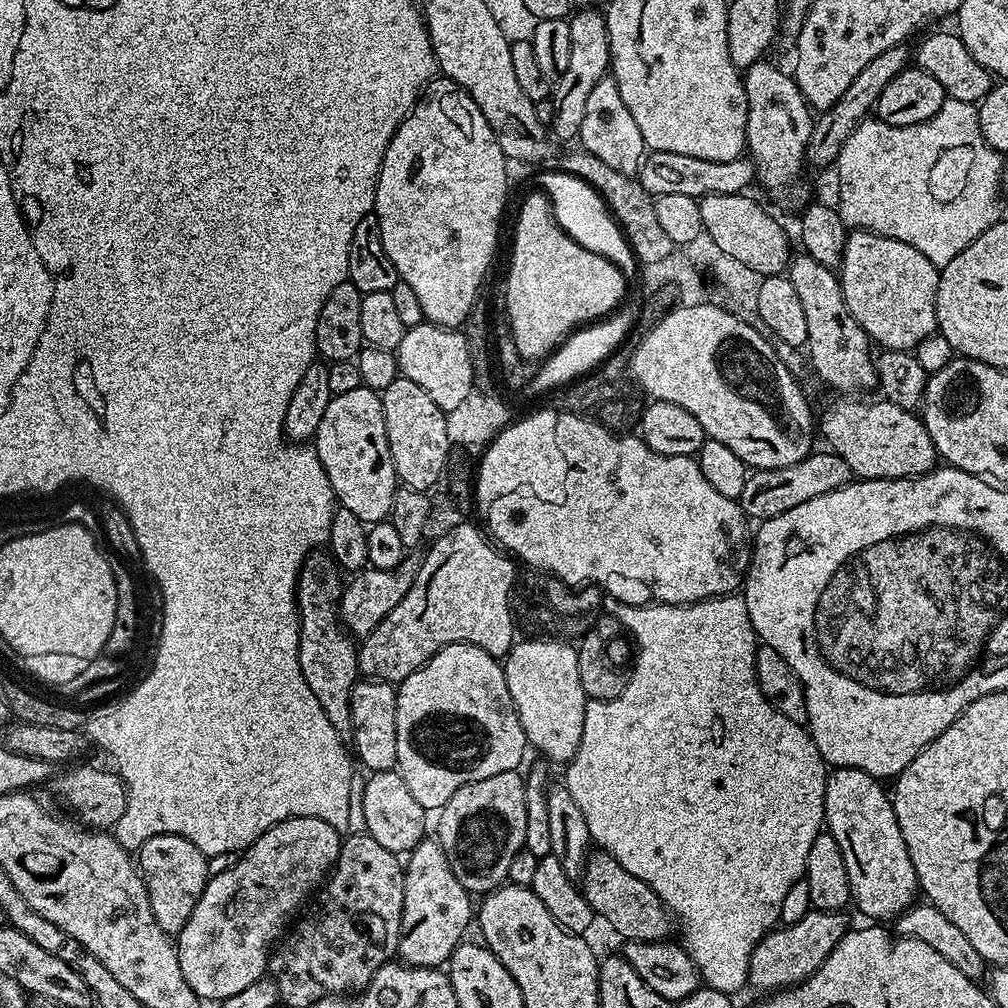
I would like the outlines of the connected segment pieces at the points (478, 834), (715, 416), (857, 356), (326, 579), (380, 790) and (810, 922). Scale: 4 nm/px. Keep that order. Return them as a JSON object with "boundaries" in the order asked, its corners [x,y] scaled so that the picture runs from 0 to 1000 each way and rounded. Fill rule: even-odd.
{"boundaries":[[[[515,765],[490,768],[490,772],[478,772],[478,776],[458,780],[450,792],[436,803],[432,832],[436,833],[450,863],[450,871],[454,871],[466,887],[483,887],[495,881],[504,872],[510,847],[521,844],[523,804],[520,776],[521,771]]],[[[687,300],[672,304],[640,333],[634,334],[635,342],[625,349],[625,373],[637,386],[640,394],[643,392],[647,397],[669,399],[669,403],[685,407],[688,415],[692,415],[699,434],[716,438],[716,442],[724,442],[724,446],[728,446],[728,450],[732,450],[732,454],[736,454],[736,458],[742,461],[743,465],[788,462],[788,458],[796,458],[796,454],[800,454],[807,447],[808,409],[806,413],[806,405],[802,402],[793,379],[786,374],[785,367],[774,358],[773,351],[766,346],[767,338],[747,321],[741,321],[733,313],[724,315],[724,308],[720,312],[714,312],[714,304],[710,301],[708,308],[687,308]],[[696,310],[700,310],[706,319],[696,321]]],[[[801,252],[787,253],[780,273],[784,280],[788,280],[788,288],[792,288],[792,297],[795,298],[796,308],[800,311],[800,350],[802,349],[803,355],[806,356],[807,367],[819,380],[826,381],[829,385],[868,386],[871,378],[867,348],[865,349],[867,341],[841,310],[833,287],[832,273]]],[[[310,546],[298,561],[298,572],[294,574],[294,607],[298,611],[296,657],[300,673],[312,685],[312,692],[315,692],[335,728],[345,732],[349,728],[347,692],[349,682],[355,678],[355,639],[338,618],[337,594],[342,580],[339,564],[328,547]]],[[[396,765],[370,766],[364,771],[366,774],[361,778],[361,787],[356,787],[355,804],[361,809],[361,817],[364,828],[371,831],[383,843],[394,847],[410,845],[420,833],[423,832],[421,825],[421,810],[423,803],[407,788],[403,776],[399,776]]],[[[803,903],[800,911],[796,911],[787,917],[771,919],[757,929],[750,936],[750,940],[744,950],[744,958],[740,961],[740,972],[750,980],[755,980],[755,985],[765,986],[771,982],[777,982],[787,979],[794,975],[795,972],[803,972],[809,964],[819,954],[821,947],[831,938],[831,935],[837,930],[839,918],[837,918],[836,908],[833,905],[812,905]]]]}

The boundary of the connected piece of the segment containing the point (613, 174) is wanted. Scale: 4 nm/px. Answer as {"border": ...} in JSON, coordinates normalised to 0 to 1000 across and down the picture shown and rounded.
{"border":[[[568,146],[568,151],[560,151],[556,155],[555,170],[564,171],[584,183],[602,202],[611,221],[619,229],[623,242],[631,257],[656,258],[657,254],[669,245],[667,237],[657,229],[653,221],[653,212],[649,212],[649,196],[634,181],[631,175],[617,173],[617,169],[609,169],[597,157],[589,157],[579,147]]]}

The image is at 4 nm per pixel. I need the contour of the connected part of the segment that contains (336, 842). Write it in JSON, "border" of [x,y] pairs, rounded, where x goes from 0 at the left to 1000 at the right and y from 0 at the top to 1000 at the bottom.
{"border":[[[289,810],[272,819],[268,819],[268,823],[261,825],[249,839],[243,841],[237,852],[233,854],[236,863],[232,864],[258,865],[258,873],[264,873],[264,881],[274,883],[276,887],[280,887],[280,891],[284,895],[284,903],[293,906],[297,902],[297,897],[310,884],[313,886],[322,876],[323,870],[329,862],[332,861],[333,853],[337,849],[338,836],[339,827],[331,819],[327,819],[327,815],[311,810]]]}

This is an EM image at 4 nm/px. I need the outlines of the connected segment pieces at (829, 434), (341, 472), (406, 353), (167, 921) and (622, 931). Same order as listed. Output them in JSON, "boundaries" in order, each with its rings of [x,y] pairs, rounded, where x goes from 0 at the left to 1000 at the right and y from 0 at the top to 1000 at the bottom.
{"boundaries":[[[[870,395],[870,397],[829,397],[817,410],[813,410],[812,413],[812,429],[817,432],[817,437],[824,447],[830,448],[835,454],[835,458],[839,458],[839,462],[843,462],[846,473],[852,474],[853,476],[890,476],[891,474],[899,474],[900,472],[914,472],[920,468],[925,467],[926,464],[930,463],[931,453],[929,451],[929,443],[927,438],[923,435],[923,431],[919,427],[916,416],[908,408],[892,405],[887,403],[882,397],[876,395]]],[[[360,383],[330,393],[312,434],[313,453],[327,474],[336,503],[355,510],[365,522],[386,515],[395,483],[377,395],[378,390]]],[[[420,319],[402,328],[399,339],[393,345],[392,350],[397,372],[402,373],[407,379],[419,383],[419,387],[423,387],[425,394],[431,398],[431,403],[435,403],[441,411],[450,407],[450,403],[457,402],[469,385],[472,371],[467,363],[466,346],[459,328],[440,325],[438,321]]],[[[153,827],[153,831],[145,831],[145,835],[139,842],[137,842],[137,860],[139,867],[143,871],[143,878],[147,881],[147,890],[149,891],[149,903],[153,903],[153,911],[157,911],[157,919],[161,919],[161,923],[167,926],[168,929],[175,931],[178,930],[179,925],[185,919],[185,915],[190,907],[192,901],[196,899],[196,893],[200,891],[202,880],[205,879],[208,872],[208,864],[206,865],[206,857],[208,857],[207,850],[200,847],[200,843],[196,843],[196,839],[192,839],[192,835],[188,835],[188,831],[181,831],[177,827]]],[[[591,843],[584,848],[577,870],[577,884],[588,906],[594,912],[596,909],[616,929],[616,934],[649,936],[664,932],[663,924],[667,921],[668,910],[655,888],[645,883],[641,875],[629,871],[629,867],[617,863],[615,856],[603,845]]]]}

